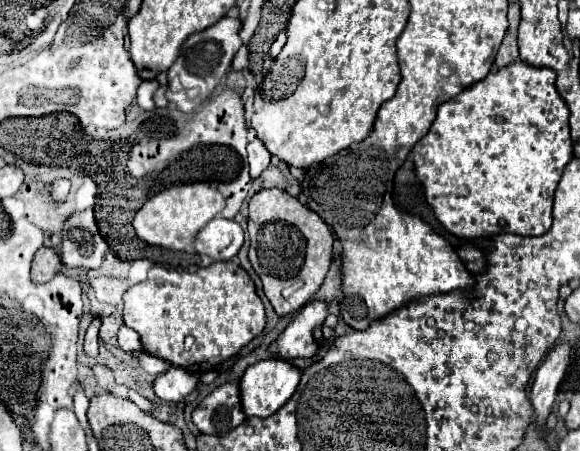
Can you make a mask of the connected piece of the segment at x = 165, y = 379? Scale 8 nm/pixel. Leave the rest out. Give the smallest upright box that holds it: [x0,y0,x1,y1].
[152,366,198,402]

